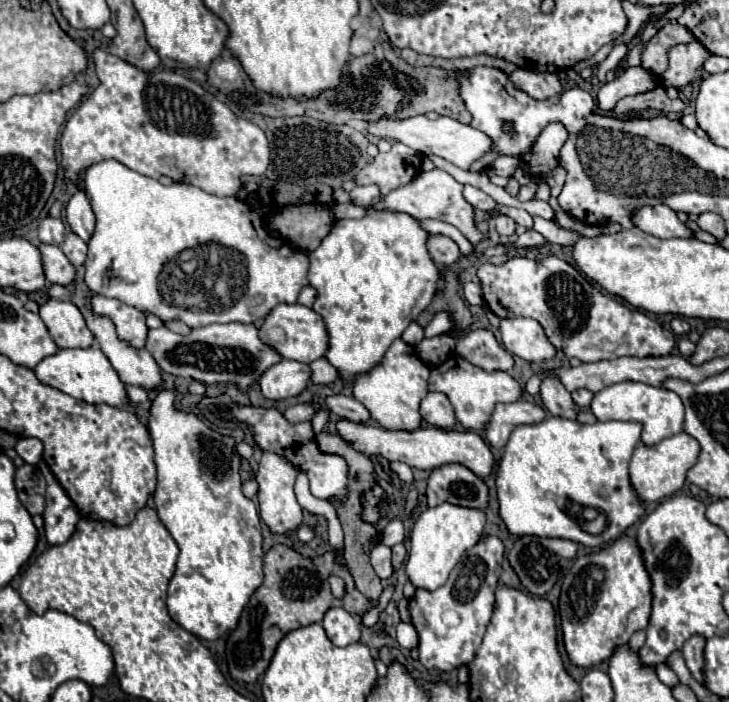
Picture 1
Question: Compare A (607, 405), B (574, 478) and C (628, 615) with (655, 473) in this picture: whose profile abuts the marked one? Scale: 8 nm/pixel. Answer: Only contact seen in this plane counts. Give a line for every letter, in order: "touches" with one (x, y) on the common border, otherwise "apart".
A: touches (661, 440)
B: touches (630, 479)
C: apart

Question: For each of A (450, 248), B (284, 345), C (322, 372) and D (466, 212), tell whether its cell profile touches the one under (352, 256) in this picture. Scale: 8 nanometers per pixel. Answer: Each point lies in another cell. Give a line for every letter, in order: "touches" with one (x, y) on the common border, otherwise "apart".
A: touches (431, 255)
B: touches (325, 327)
C: touches (334, 366)
D: touches (396, 211)

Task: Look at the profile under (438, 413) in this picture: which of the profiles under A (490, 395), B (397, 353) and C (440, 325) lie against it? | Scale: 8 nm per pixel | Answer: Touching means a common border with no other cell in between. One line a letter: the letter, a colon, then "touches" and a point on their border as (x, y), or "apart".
A: touches (449, 401)
B: touches (419, 405)
C: apart

